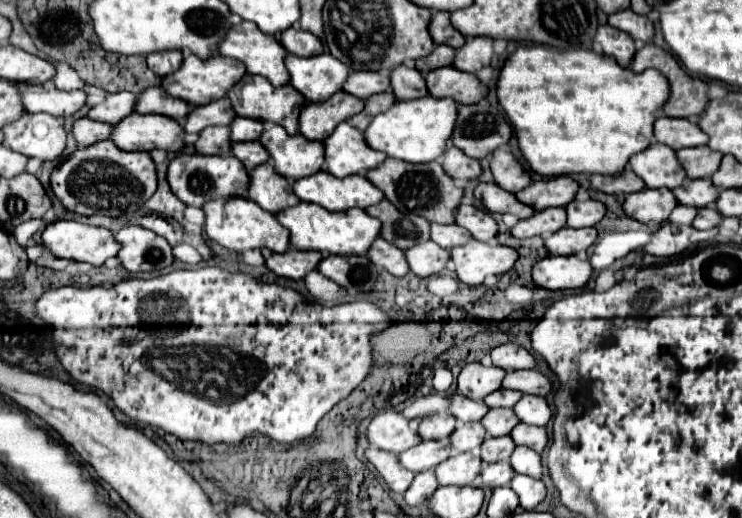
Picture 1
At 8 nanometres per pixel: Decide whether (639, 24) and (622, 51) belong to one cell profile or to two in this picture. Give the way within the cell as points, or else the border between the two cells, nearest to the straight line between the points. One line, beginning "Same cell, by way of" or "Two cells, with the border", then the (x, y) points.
Two cells, with the border (608, 24), (621, 31), (625, 31), (625, 33), (629, 33), (636, 42)

